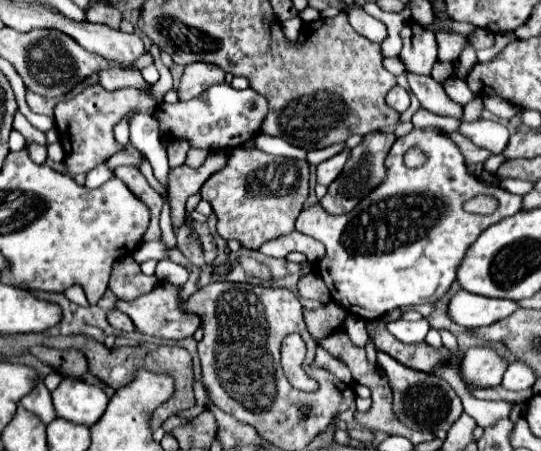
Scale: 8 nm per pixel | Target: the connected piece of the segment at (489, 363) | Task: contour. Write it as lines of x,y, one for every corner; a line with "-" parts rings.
474,347
466,351
460,371
462,379
470,387
496,387
502,383
506,367
506,361
498,357
496,351
486,347

